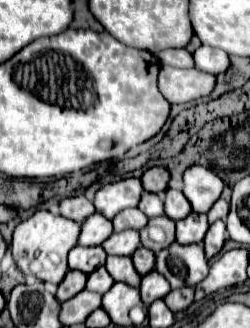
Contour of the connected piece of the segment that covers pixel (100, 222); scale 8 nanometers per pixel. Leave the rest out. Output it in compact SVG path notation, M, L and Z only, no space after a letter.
M93 213L93 217L87 217L87 221L81 223L79 245L85 245L85 247L101 245L105 239L111 237L111 233L113 233L113 223L101 213Z

